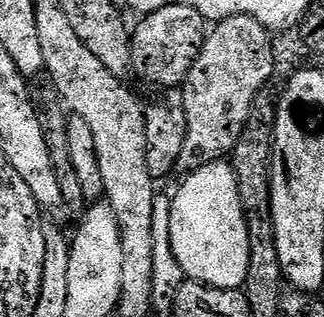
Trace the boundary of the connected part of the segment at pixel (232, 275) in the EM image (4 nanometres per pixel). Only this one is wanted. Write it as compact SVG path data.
M232 163L205 164L195 169L171 199L171 250L184 275L194 284L244 289L249 262L248 222Z

